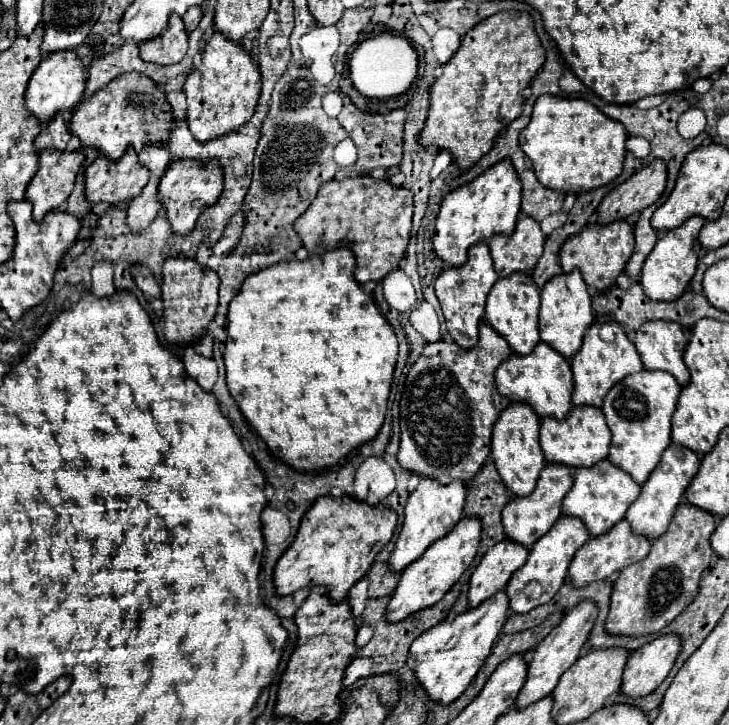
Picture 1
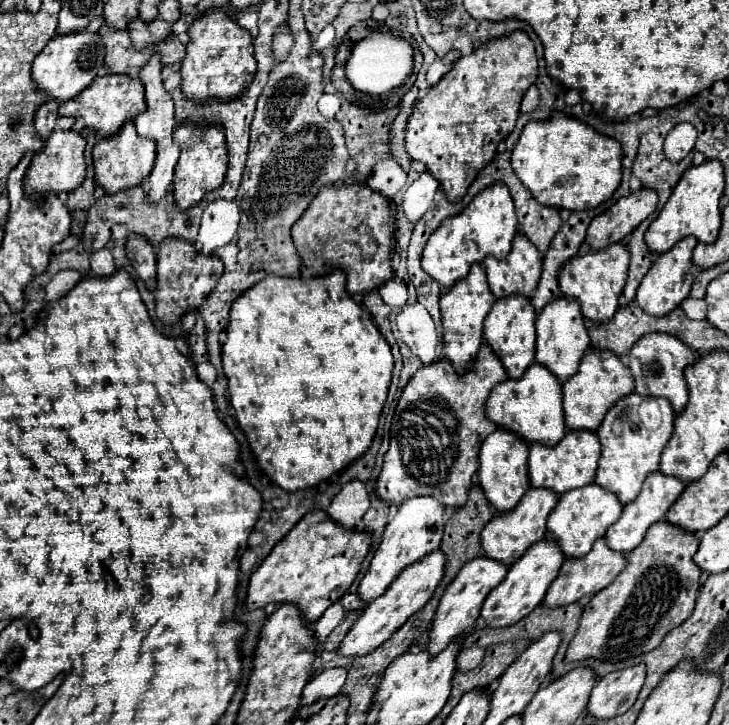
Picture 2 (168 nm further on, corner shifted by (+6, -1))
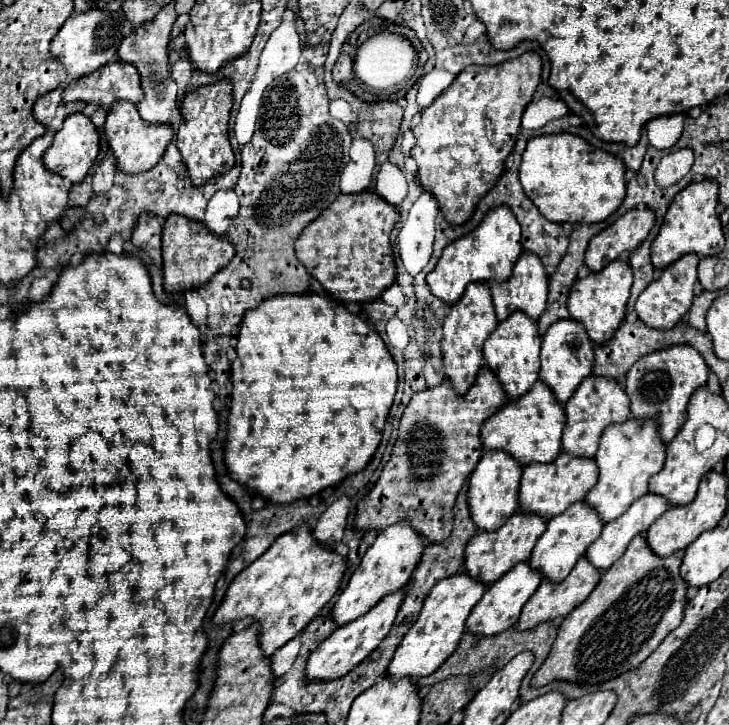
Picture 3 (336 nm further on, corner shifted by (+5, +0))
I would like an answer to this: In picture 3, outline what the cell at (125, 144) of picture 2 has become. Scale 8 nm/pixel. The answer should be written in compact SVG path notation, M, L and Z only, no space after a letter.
M116 102L112 110L108 112L106 124L104 124L104 136L110 144L110 150L116 156L116 164L126 174L140 174L158 164L158 160L164 156L166 146L172 142L176 130L172 126L164 124L150 124L140 118L136 104L132 102Z

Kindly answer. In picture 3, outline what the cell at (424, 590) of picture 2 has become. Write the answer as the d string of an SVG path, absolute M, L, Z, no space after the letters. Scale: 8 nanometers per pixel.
M396 592L396 594L388 594L388 598L382 598L368 614L364 614L364 618L356 618L356 622L350 622L348 626L340 626L336 628L324 642L320 642L320 646L316 650L312 650L312 654L308 656L304 674L306 680L314 680L314 682L328 682L328 680L336 680L342 678L344 674L348 674L354 666L358 666L364 658L368 658L368 654L380 644L380 640L388 634L388 630L392 628L392 622L396 618L396 610L400 608L404 598L404 592Z

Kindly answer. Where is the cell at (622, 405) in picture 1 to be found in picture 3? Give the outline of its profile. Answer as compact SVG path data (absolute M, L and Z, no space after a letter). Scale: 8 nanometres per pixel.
M626 420L624 424L610 424L604 430L598 452L594 456L600 476L596 486L584 498L584 502L598 512L604 524L616 520L630 508L634 500L644 496L648 492L648 480L662 470L666 446L656 432L658 426L652 420Z

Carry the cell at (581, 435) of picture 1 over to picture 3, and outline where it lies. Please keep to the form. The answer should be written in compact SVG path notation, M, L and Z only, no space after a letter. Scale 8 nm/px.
M560 454L556 462L550 462L548 466L532 464L526 466L520 478L520 490L518 490L518 510L522 514L536 514L544 520L550 520L556 514L562 514L570 504L584 500L588 490L596 484L598 478L598 466L590 458L574 458L568 454Z

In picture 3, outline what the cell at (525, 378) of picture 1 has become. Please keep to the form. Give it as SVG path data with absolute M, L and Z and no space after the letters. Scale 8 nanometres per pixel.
M536 382L528 394L524 394L518 400L506 402L496 414L492 414L484 422L484 426L480 428L480 440L486 452L502 450L510 454L520 466L528 466L532 462L548 464L554 462L562 450L560 446L562 428L564 428L562 406L556 402L554 394L544 382Z

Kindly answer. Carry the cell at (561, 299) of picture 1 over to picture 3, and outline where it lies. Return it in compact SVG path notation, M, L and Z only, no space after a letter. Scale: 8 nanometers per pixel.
M560 320L550 326L546 336L542 338L542 370L540 380L554 392L558 404L568 402L568 398L576 392L580 382L592 374L594 364L594 348L584 330L584 326L576 320Z

